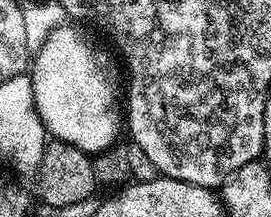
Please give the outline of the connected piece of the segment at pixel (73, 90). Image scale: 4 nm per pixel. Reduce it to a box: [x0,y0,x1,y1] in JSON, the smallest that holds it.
[30,26,122,154]

